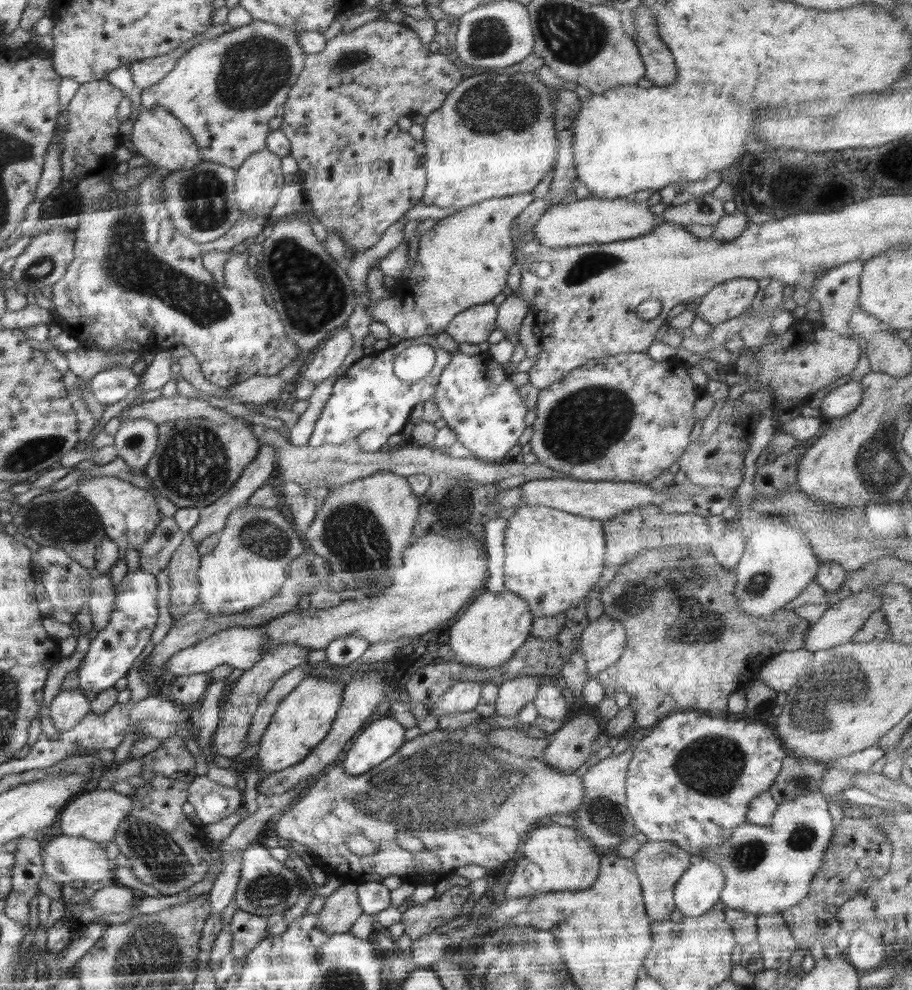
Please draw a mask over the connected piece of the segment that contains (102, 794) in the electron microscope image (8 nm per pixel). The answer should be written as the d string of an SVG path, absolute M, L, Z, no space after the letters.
M98 789L86 791L82 797L76 798L66 806L60 814L60 830L63 835L83 837L98 843L113 841L117 836L118 826L133 812L134 802L130 796L120 794L114 789Z

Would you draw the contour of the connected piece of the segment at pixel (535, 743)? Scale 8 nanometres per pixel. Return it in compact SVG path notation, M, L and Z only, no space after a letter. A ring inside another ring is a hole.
M508 727L494 728L487 732L487 741L496 747L525 757L540 755L540 752L544 752L549 745L547 737L541 739L530 738L523 732Z

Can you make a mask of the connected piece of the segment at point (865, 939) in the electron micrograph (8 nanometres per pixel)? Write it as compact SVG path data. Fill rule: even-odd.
M854 930L848 946L849 963L856 968L871 968L878 966L886 958L886 949L878 940L872 940L864 930Z

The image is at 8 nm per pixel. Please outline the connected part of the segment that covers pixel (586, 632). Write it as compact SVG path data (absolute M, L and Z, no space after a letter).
M598 617L582 631L578 648L584 653L590 678L610 668L626 648L627 636L620 621Z

